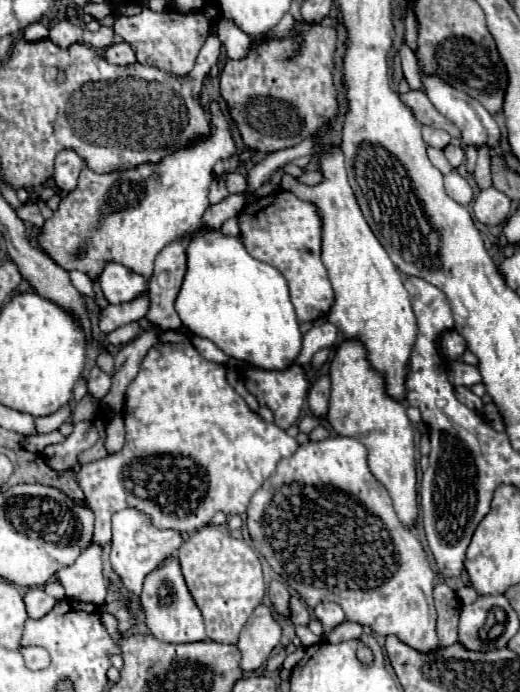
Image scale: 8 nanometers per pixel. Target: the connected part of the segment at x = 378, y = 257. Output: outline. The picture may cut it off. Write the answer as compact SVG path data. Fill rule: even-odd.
M329 144L323 150L337 150L337 156L333 154L323 156L321 184L317 186L283 184L283 188L293 192L299 200L315 204L317 214L321 218L321 230L323 230L321 258L335 290L335 304L327 314L329 322L333 322L343 332L345 338L363 340L369 352L369 362L373 364L375 370L385 374L387 392L393 398L403 400L401 396L405 392L407 360L417 334L417 324L411 312L409 296L403 286L403 278L399 270L395 268L389 254L379 244L379 240L375 238L367 220L361 214L355 194L351 192L351 186L347 182L341 148Z

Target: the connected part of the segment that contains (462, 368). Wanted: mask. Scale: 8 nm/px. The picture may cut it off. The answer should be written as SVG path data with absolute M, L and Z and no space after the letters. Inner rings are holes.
M457 360L457 362L451 362L449 366L449 380L453 386L473 386L481 382L481 374L475 366L469 366Z

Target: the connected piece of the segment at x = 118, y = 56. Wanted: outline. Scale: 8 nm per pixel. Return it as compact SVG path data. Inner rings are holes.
M127 42L109 46L109 48L105 50L105 58L107 58L107 62L117 64L117 66L129 66L129 64L135 64L135 62L137 62L135 52L133 52L133 48L131 48Z

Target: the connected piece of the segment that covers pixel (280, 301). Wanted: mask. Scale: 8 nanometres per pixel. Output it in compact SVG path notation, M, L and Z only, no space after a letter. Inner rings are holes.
M203 228L191 236L187 246L187 272L175 310L187 332L217 344L227 356L249 362L261 370L285 370L301 350L301 332L295 308L287 296L285 278L269 264L253 258L239 236L227 236L217 228Z

